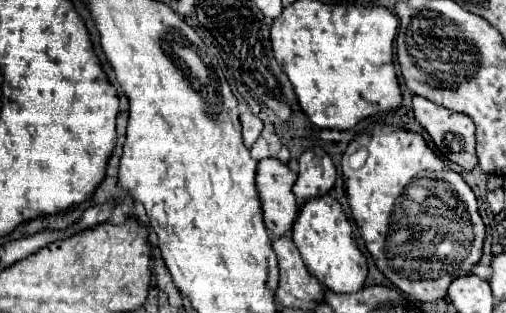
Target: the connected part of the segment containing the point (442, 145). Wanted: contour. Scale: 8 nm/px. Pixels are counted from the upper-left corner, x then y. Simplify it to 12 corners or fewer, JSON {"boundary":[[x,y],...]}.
{"boundary":[[413,96],[417,122],[445,158],[477,166],[469,116]]}

